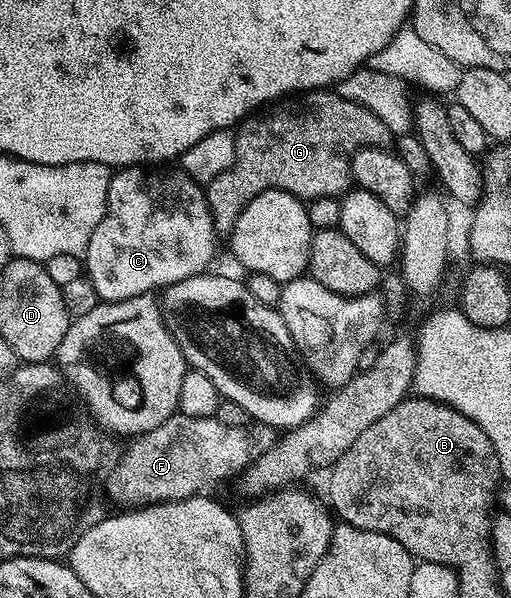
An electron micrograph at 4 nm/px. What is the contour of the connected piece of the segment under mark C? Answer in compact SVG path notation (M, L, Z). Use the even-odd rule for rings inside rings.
M131 166L128 168L119 168L111 175L106 213L104 214L104 218L100 218L100 222L92 230L92 238L88 242L84 257L84 275L87 280L92 282L99 301L109 302L111 300L127 300L128 298L145 296L153 293L155 291L153 288L165 290L171 284L187 280L193 276L203 275L209 269L206 267L214 260L214 239L216 239L216 233L214 231L214 223L212 222L212 214L208 210L208 202L206 201L203 185L197 184L185 170L175 168L174 166Z

